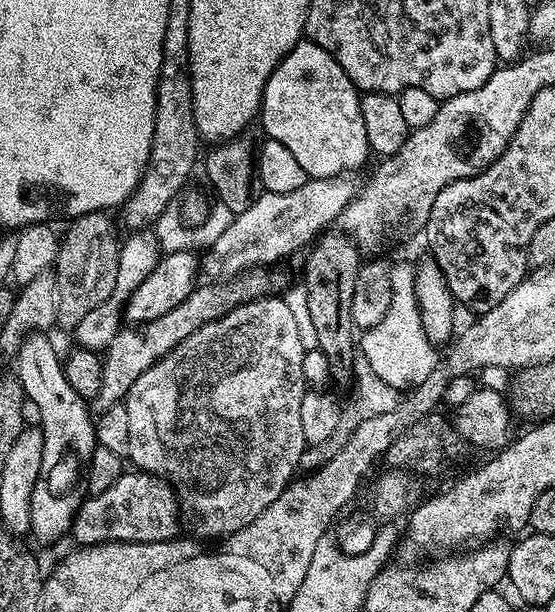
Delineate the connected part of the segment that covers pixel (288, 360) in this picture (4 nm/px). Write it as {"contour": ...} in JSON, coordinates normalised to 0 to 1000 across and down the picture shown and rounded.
{"contour":[[[476,485],[472,489],[450,489],[447,495],[427,498],[413,505],[409,511],[389,521],[375,521],[357,529],[360,534],[339,539],[337,547],[303,577],[292,580],[272,600],[258,600],[250,614],[240,623],[240,629],[225,647],[225,660],[232,675],[232,727],[227,748],[236,750],[252,770],[267,770],[270,776],[283,776],[301,784],[315,797],[317,810],[332,830],[344,833],[351,846],[350,873],[360,882],[395,881],[427,871],[441,864],[499,812],[506,812],[519,789],[533,781],[532,768],[546,750],[546,735],[555,735],[557,725],[550,721],[550,708],[542,703],[542,655],[550,644],[550,621],[544,613],[546,565],[542,549],[535,539],[535,523],[528,520],[528,510],[521,498],[506,485]]]}

